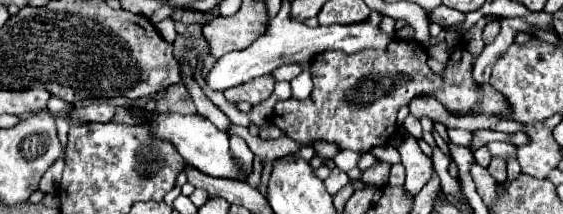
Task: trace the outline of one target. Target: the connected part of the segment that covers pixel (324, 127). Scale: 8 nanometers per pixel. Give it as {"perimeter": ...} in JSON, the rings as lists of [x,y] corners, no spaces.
{"perimeter":[[[391,41],[383,51],[363,51],[363,55],[343,55],[341,51],[325,51],[311,61],[311,77],[313,77],[313,93],[299,101],[290,98],[275,105],[273,123],[285,131],[287,137],[309,145],[315,139],[331,141],[339,149],[351,151],[369,151],[377,145],[385,145],[395,135],[395,117],[403,105],[409,105],[413,97],[429,95],[437,99],[451,113],[459,115],[495,115],[499,119],[507,119],[511,115],[511,107],[505,101],[503,93],[499,93],[491,83],[479,85],[473,79],[473,63],[475,55],[465,47],[457,45],[447,61],[447,67],[441,75],[433,73],[427,65],[427,51],[417,41]]]}

